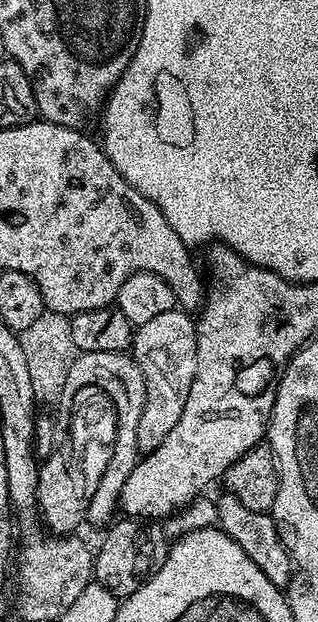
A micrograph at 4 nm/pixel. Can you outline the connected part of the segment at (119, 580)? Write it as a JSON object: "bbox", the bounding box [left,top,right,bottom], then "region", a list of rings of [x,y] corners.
{"bbox":[93,518,171,597],"region":[[[118,518],[104,532],[106,535],[101,548],[96,548],[93,561],[93,574],[96,582],[102,583],[109,592],[118,597],[138,591],[169,556],[171,543],[170,540],[165,540],[165,531],[161,527],[164,526],[152,519]]]}

